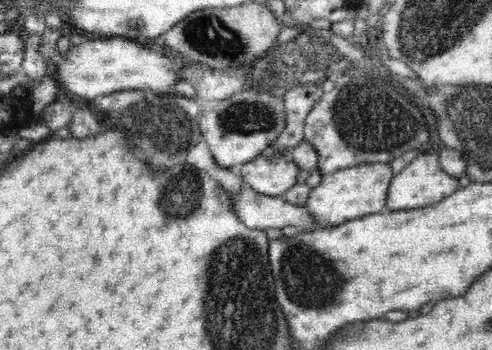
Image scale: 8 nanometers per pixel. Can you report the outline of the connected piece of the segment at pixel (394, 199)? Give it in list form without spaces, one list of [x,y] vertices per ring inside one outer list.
[[[426,149],[392,177],[390,184],[388,184],[388,194],[386,194],[387,202],[385,206],[392,211],[422,208],[441,202],[445,196],[450,196],[458,188],[457,178],[444,173],[440,169],[436,152]]]

